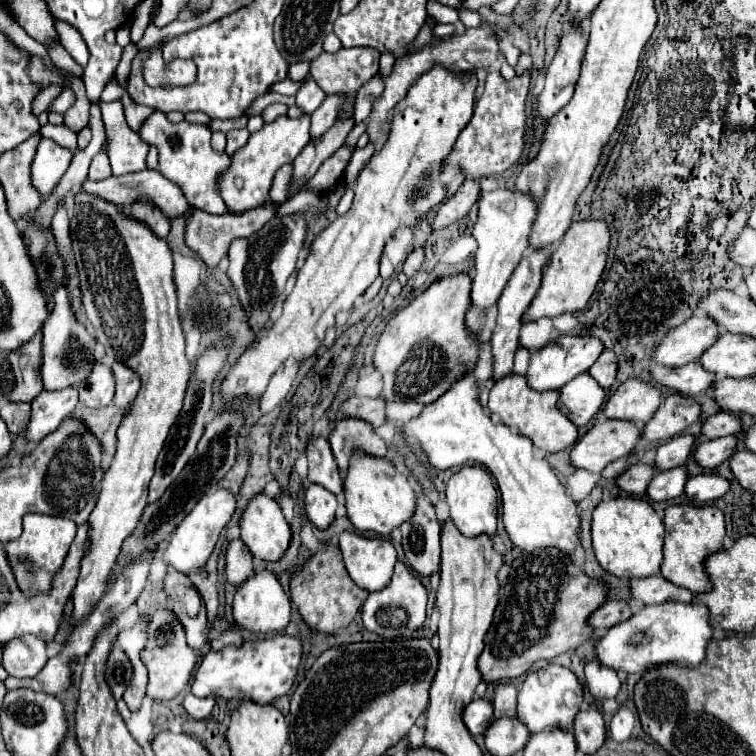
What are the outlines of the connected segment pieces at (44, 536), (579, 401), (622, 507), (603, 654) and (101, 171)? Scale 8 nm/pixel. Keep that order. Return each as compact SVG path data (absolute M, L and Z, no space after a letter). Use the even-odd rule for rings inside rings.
M27 513L23 517L23 535L5 545L9 555L13 573L17 577L19 587L27 591L27 595L35 595L35 591L47 591L55 571L61 567L73 539L77 533L77 525L67 517L53 517L43 513Z
M583 373L565 387L561 387L559 409L571 421L575 421L577 427L583 427L603 407L605 399L607 399L607 391L599 387L599 383L589 373Z
M615 497L601 501L591 519L593 551L601 567L617 577L649 577L659 573L663 559L663 539L665 525L655 509L641 497Z
M657 603L657 605L645 605L637 615L633 615L631 619L623 621L623 623L617 623L613 625L597 643L595 643L595 653L597 653L597 661L605 667L611 667L615 671L625 671L625 673L643 673L645 669L653 667L653 665L661 665L661 663L677 663L677 665L683 665L683 667L695 667L703 661L705 657L705 647L711 639L711 625L709 625L709 613L707 613L707 607L703 605L697 605L697 603ZM655 623L663 623L663 633L665 637L661 635L653 635L653 625ZM637 633L643 633L645 635L645 643L641 645L635 645L633 643L633 635Z
M97 153L91 161L91 167L89 167L89 179L101 181L101 179L107 179L109 175L111 175L111 165L109 165L107 153Z

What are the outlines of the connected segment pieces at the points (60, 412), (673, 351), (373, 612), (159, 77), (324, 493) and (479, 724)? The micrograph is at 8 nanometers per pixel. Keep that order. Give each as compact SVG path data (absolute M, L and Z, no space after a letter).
M73 387L61 391L41 391L31 409L31 419L23 431L27 443L39 443L45 435L55 431L59 423L73 413L77 405L77 391Z
M695 315L691 319L687 319L687 323L683 323L683 327L675 327L675 331L669 331L663 341L659 343L659 347L655 349L655 363L659 365L671 365L671 367L681 367L685 363L691 361L699 361L701 355L715 345L719 339L719 327L717 323L709 317L709 315Z
M397 561L391 583L381 591L369 593L369 597L367 597L367 601L361 609L363 625L365 625L367 631L373 631L381 637L409 635L415 629L423 627L423 623L425 623L425 605L427 605L427 587L405 563Z
M153 45L151 49L153 49L153 53L145 61L145 67L143 67L143 75L145 75L145 81L149 87L187 87L197 79L197 67L193 61L175 59L173 63L165 63L163 57L159 55L159 45Z
M309 483L305 489L305 513L315 527L325 529L335 519L337 497L317 483Z
M473 699L463 709L463 723L473 735L485 733L485 727L491 723L491 719L493 719L493 707L491 707L489 701Z

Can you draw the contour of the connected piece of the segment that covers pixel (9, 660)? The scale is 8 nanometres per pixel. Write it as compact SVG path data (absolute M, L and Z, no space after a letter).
M33 635L13 639L3 647L3 667L13 677L33 677L47 663L45 641Z

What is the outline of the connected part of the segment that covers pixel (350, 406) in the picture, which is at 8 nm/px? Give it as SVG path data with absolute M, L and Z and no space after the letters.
M351 397L341 405L341 415L347 417L361 417L369 421L375 429L385 423L385 405L383 397Z

